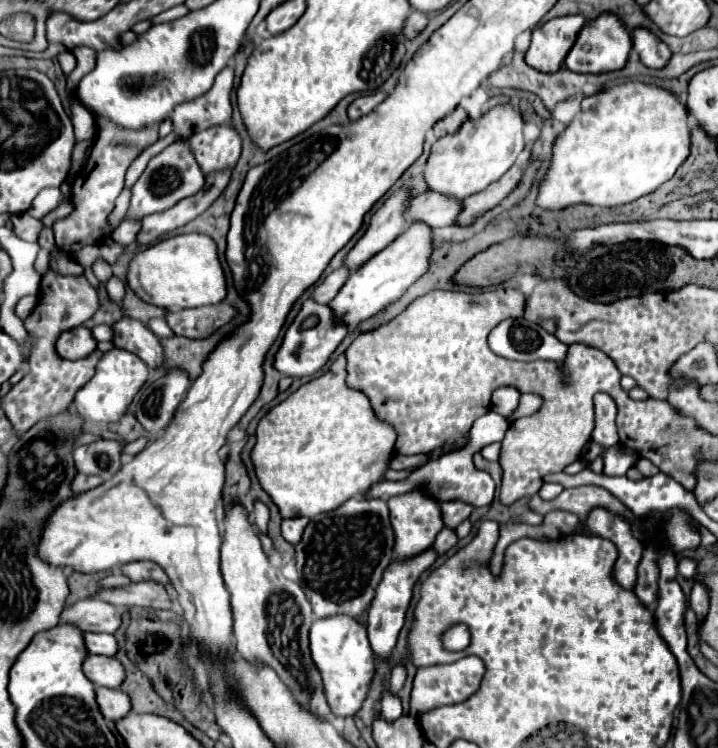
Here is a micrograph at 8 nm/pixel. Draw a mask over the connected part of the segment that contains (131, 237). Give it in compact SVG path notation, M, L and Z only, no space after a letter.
M124 216L122 222L118 224L118 228L114 230L112 238L114 238L116 242L124 244L124 246L130 246L130 244L136 240L138 232L140 232L140 222L138 222L138 220L132 220L132 218L128 218L128 216Z

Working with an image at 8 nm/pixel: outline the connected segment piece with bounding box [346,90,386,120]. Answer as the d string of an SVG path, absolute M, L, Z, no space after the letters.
M382 90L368 94L368 96L360 96L346 108L346 114L350 120L358 120L360 116L366 116L368 112L372 112L384 98L386 98L386 92L382 92Z

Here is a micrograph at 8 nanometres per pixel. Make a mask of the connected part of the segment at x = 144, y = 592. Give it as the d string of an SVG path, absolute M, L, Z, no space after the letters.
M138 582L120 588L104 588L94 598L110 602L112 606L142 606L142 608L172 608L172 600L162 584Z

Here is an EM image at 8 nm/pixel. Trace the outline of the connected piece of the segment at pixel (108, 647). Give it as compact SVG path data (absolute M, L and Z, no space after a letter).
M86 632L84 634L84 644L88 648L90 654L104 654L104 656L114 656L118 646L116 646L116 638L112 634L94 634L94 632Z

